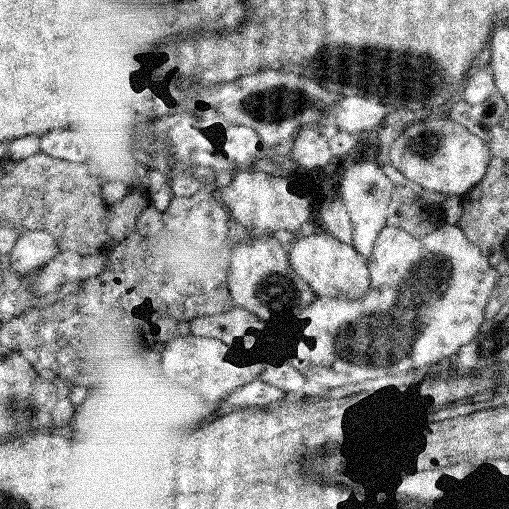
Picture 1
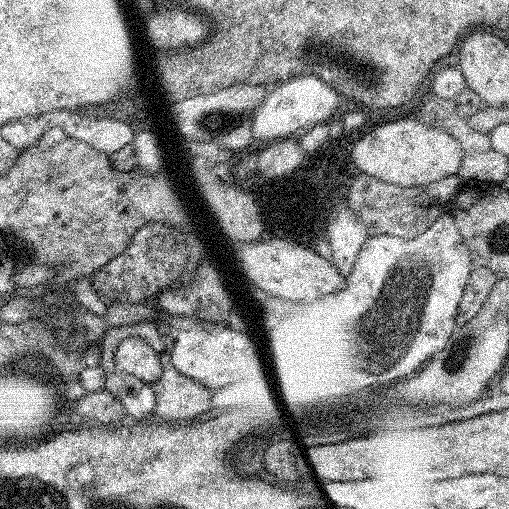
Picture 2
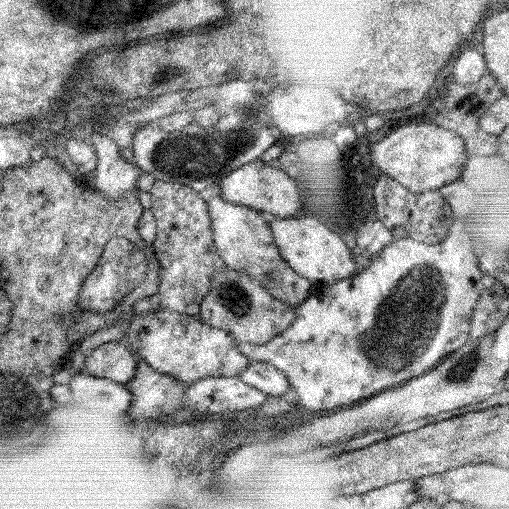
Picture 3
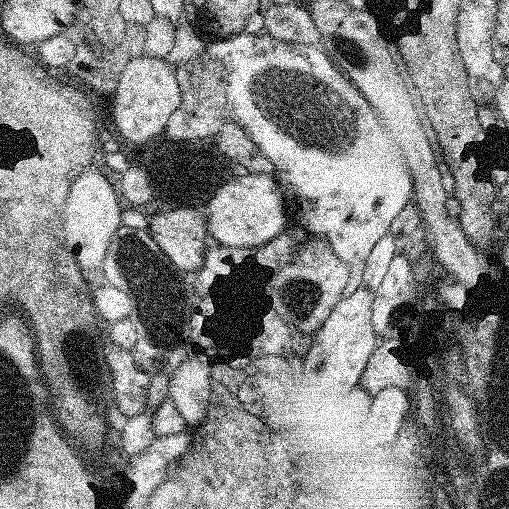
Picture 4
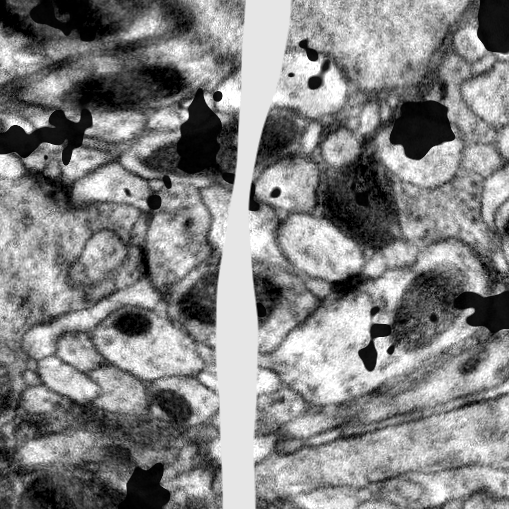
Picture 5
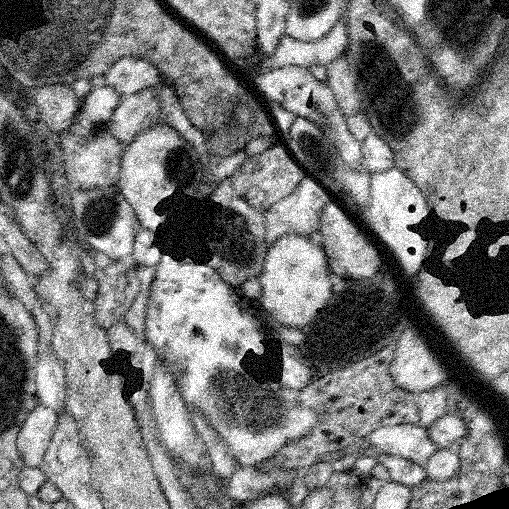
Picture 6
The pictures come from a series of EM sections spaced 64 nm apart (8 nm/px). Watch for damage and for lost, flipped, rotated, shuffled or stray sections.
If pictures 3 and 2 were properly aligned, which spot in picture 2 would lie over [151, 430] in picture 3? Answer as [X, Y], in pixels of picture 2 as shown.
[168, 430]

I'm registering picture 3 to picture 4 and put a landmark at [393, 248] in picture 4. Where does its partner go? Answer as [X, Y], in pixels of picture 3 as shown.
[264, 391]

